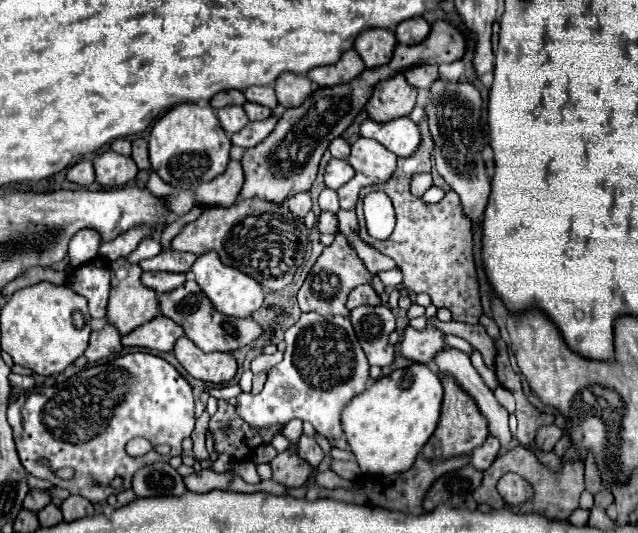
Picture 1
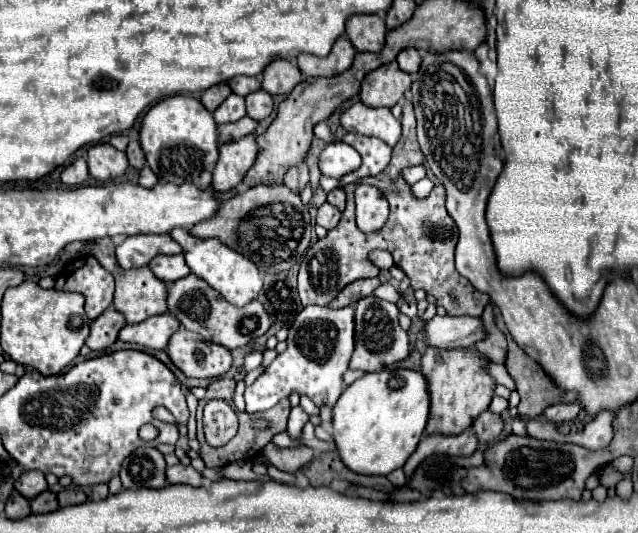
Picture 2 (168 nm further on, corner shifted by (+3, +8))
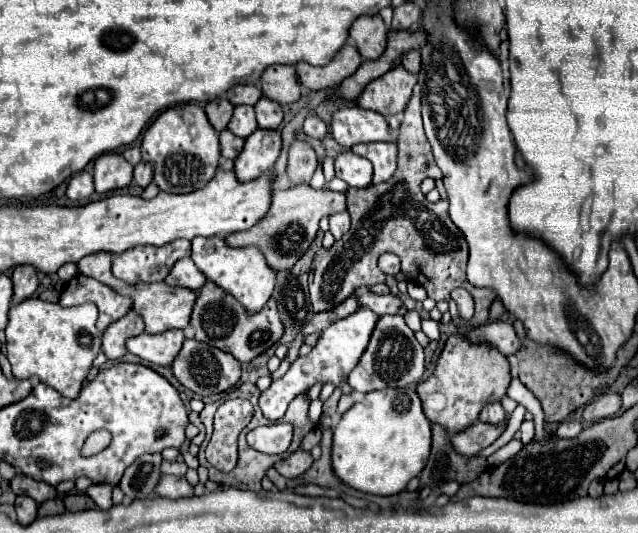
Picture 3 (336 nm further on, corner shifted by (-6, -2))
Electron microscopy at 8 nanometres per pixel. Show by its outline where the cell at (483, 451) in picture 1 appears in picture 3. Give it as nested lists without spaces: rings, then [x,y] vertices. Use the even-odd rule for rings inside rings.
[[[489,402],[483,410],[481,410],[481,414],[479,414],[479,420],[483,420],[483,422],[487,422],[487,424],[499,424],[499,422],[503,422],[505,420],[505,412],[503,412],[503,408],[501,408],[501,402]]]

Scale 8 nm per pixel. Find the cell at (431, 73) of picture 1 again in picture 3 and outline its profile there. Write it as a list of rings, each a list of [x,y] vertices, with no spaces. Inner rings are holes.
[[[419,50],[407,52],[407,54],[401,58],[401,64],[403,64],[411,74],[417,74],[419,68],[421,68],[421,56],[419,56]]]

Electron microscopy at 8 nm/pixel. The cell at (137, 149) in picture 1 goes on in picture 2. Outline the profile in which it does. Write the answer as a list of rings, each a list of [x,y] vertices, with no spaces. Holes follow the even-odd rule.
[[[130,140],[126,154],[128,154],[128,160],[130,160],[130,164],[132,164],[134,168],[142,168],[142,166],[146,164],[146,158],[144,158],[144,152],[142,152],[138,140]]]

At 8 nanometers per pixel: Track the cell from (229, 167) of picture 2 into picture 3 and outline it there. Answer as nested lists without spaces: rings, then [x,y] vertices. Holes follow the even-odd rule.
[[[257,128],[247,140],[245,148],[235,160],[235,174],[241,182],[253,180],[261,176],[261,172],[273,168],[275,160],[279,158],[281,152],[281,132],[279,130],[261,130]],[[267,134],[267,144],[263,142]]]

